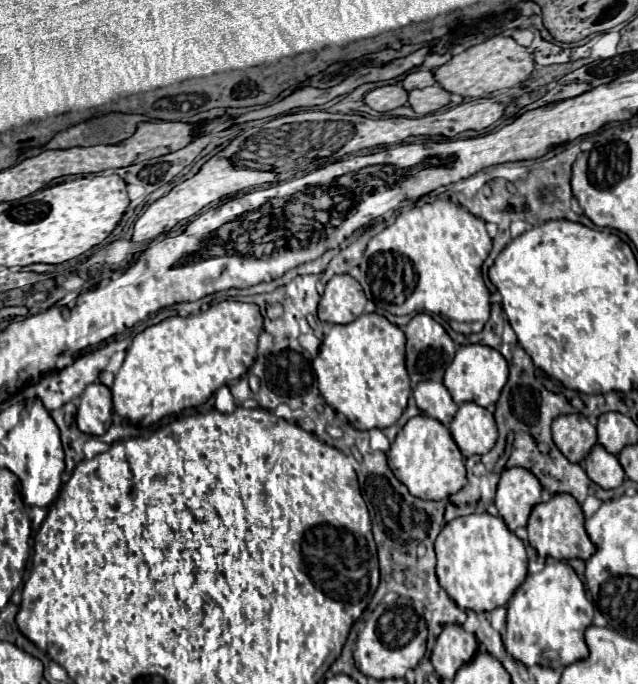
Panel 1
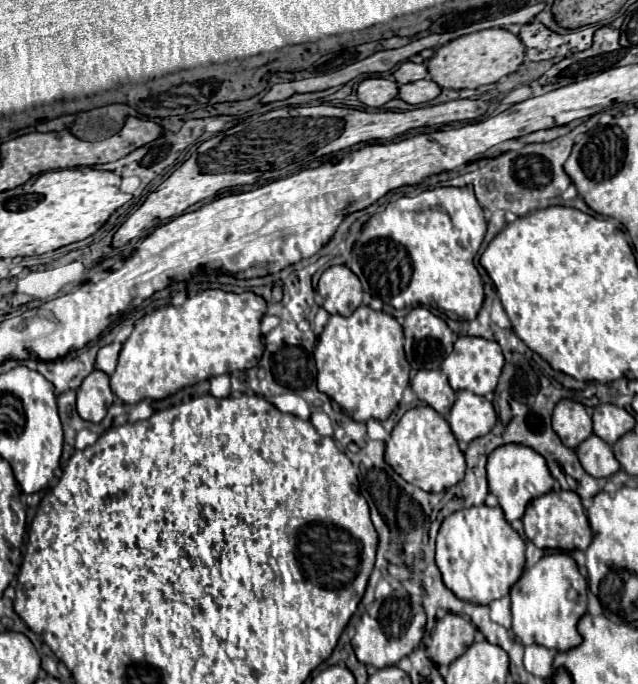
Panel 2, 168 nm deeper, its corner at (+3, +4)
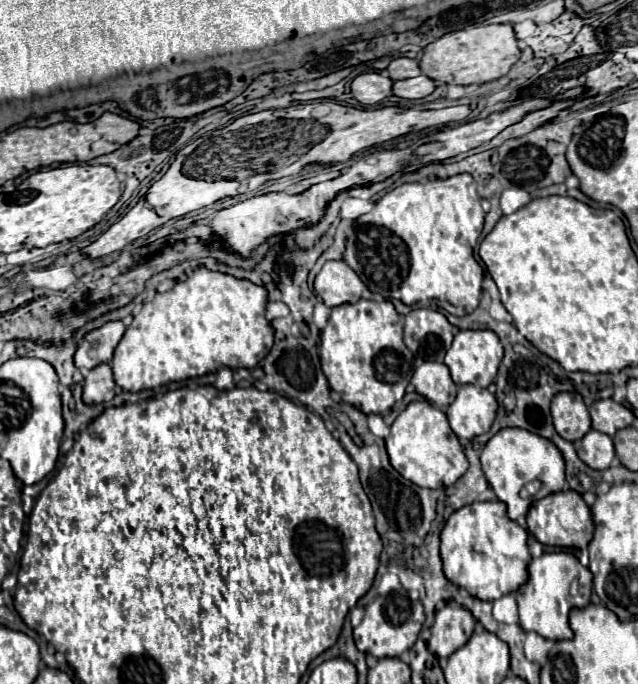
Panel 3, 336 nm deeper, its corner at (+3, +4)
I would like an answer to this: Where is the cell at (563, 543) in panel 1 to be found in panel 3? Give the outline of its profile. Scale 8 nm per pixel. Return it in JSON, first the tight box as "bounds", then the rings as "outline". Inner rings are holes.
{"bounds":[527,491,593,549],"outline":[[[559,491],[551,493],[543,499],[533,501],[527,513],[527,527],[535,535],[535,539],[543,545],[551,547],[575,547],[575,549],[587,549],[589,541],[593,539],[593,517],[583,501],[581,493],[577,491]]]}

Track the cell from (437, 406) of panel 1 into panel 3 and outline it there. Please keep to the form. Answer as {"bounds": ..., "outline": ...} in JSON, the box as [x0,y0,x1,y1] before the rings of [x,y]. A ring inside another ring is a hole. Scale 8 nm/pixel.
{"bounds":[411,361,457,405],"outline":[[[437,361],[421,363],[415,369],[411,383],[415,391],[421,393],[433,405],[451,405],[455,401],[457,385],[453,383],[445,363],[437,363]]]}

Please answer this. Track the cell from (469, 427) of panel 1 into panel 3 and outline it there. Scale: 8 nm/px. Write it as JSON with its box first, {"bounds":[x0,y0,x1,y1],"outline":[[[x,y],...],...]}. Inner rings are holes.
{"bounds":[447,385,497,439],"outline":[[[461,385],[447,409],[451,429],[461,439],[473,439],[489,431],[497,413],[495,395],[479,385]]]}

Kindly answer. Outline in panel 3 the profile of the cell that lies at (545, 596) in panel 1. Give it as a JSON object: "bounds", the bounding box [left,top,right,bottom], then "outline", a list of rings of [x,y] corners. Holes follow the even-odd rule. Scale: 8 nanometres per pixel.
{"bounds":[515,551,593,639],"outline":[[[567,551],[545,552],[541,557],[533,559],[529,563],[529,579],[525,585],[521,585],[515,591],[517,605],[519,605],[519,623],[525,631],[535,631],[543,635],[545,639],[571,639],[573,631],[569,627],[569,611],[573,607],[583,608],[590,603],[590,595],[581,593],[581,587],[578,587],[578,593],[571,595],[571,581],[579,581],[581,587],[591,587],[593,575],[588,567],[579,563],[575,555]]]}

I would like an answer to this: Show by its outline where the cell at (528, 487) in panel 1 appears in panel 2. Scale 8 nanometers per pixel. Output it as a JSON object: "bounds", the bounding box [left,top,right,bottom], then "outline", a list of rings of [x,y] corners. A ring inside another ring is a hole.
{"bounds":[487,445,555,523],"outline":[[[505,445],[495,449],[487,461],[487,479],[489,479],[489,491],[499,499],[499,507],[503,509],[505,519],[509,523],[521,519],[527,503],[535,497],[549,493],[555,483],[555,479],[549,473],[547,461],[525,445]]]}

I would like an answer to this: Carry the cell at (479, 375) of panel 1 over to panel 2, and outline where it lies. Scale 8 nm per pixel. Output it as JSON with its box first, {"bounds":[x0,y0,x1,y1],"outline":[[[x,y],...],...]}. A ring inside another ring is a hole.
{"bounds":[441,337,503,395],"outline":[[[459,337],[455,341],[453,353],[443,361],[441,371],[447,375],[449,385],[455,393],[471,391],[477,395],[493,393],[503,369],[503,353],[495,341],[487,341],[481,337]]]}

